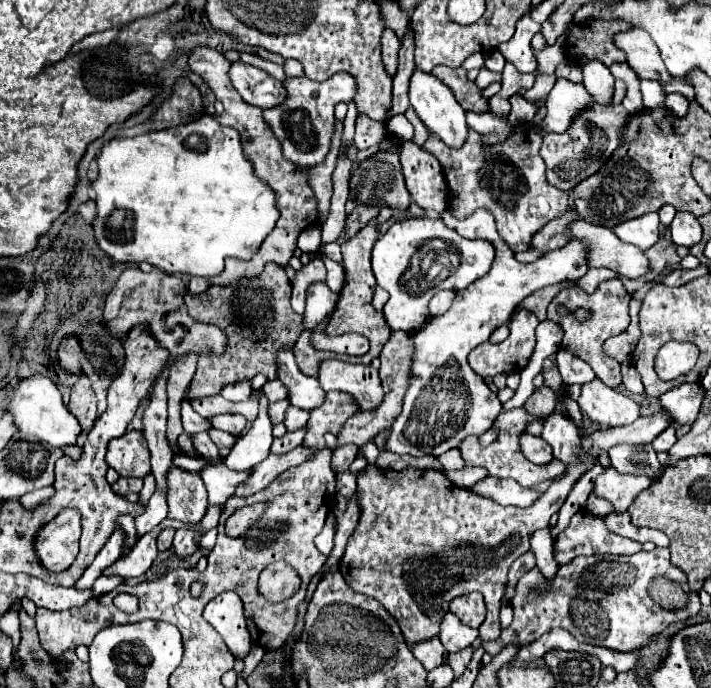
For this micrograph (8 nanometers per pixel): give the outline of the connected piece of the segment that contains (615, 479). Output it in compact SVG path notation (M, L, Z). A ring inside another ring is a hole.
M608 467L602 475L598 475L592 491L600 499L610 501L614 507L614 513L624 513L632 503L634 495L638 495L642 489L648 489L650 485L652 485L650 477L624 475L624 473L618 473L614 467Z

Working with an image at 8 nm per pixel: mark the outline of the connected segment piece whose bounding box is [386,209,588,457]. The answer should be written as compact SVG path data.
M486 209L474 211L470 217L458 221L448 211L444 211L442 221L446 227L454 229L466 239L485 239L496 249L492 269L482 279L470 283L470 287L456 291L452 307L440 315L432 317L416 335L414 335L414 365L410 387L404 397L404 407L398 419L392 425L386 449L400 455L432 455L438 457L452 447L458 447L468 435L482 435L492 427L492 421L502 409L496 393L478 377L468 365L468 353L488 341L492 331L506 323L516 305L530 293L554 285L560 281L574 281L586 273L586 247L580 241L570 241L562 249L542 255L538 261L522 265L514 259L510 247L496 233L494 217Z

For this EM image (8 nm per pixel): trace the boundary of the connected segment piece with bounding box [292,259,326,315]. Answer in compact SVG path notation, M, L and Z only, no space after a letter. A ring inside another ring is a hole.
M312 259L308 265L304 265L302 269L296 271L294 279L292 279L292 309L296 313L304 313L306 307L306 289L310 283L314 281L322 281L326 279L326 267L320 259Z

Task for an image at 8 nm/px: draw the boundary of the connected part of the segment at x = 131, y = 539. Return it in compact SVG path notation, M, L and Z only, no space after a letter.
M122 515L120 519L118 519L118 527L122 527L124 531L126 531L126 535L128 535L128 541L126 541L126 549L124 549L124 553L128 553L128 549L136 543L136 529L134 529L134 519L132 517L128 517L128 515Z

